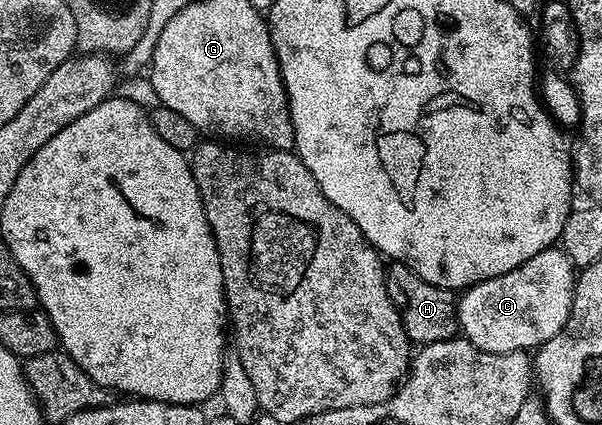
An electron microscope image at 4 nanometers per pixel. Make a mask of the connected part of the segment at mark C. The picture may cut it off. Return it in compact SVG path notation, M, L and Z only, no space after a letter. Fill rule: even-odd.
M560 247L531 255L515 271L481 281L464 290L457 302L460 336L485 353L533 351L565 328L571 315L575 266Z

